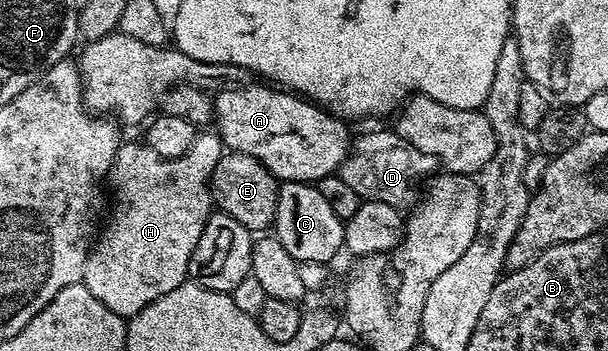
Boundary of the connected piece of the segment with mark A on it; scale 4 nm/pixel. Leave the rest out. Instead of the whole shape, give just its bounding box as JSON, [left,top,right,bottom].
[214,81,353,184]

